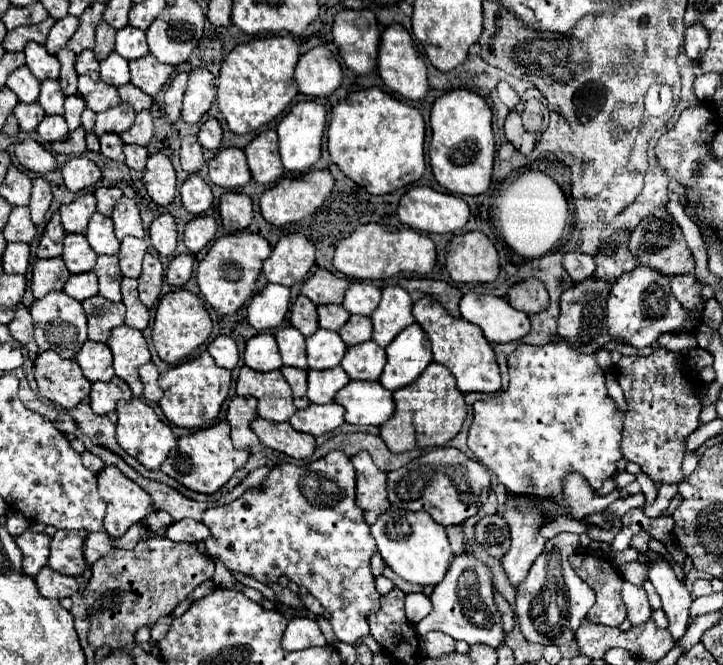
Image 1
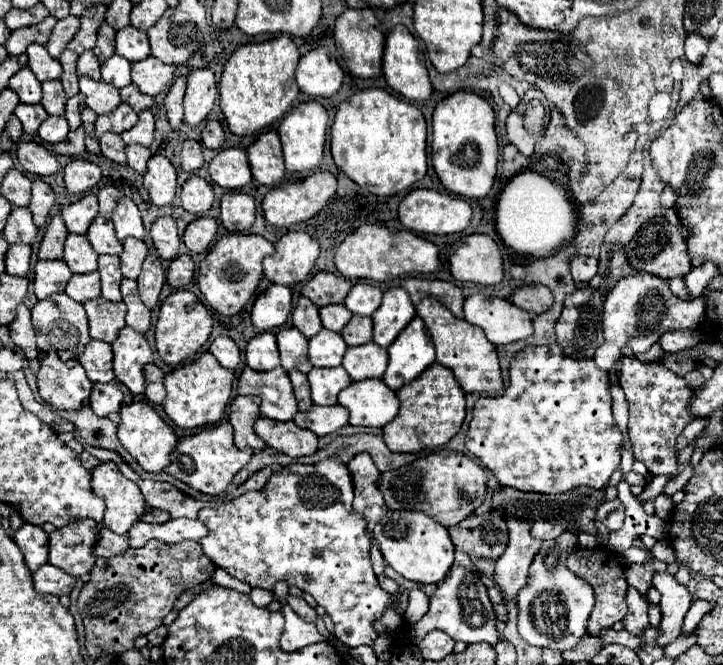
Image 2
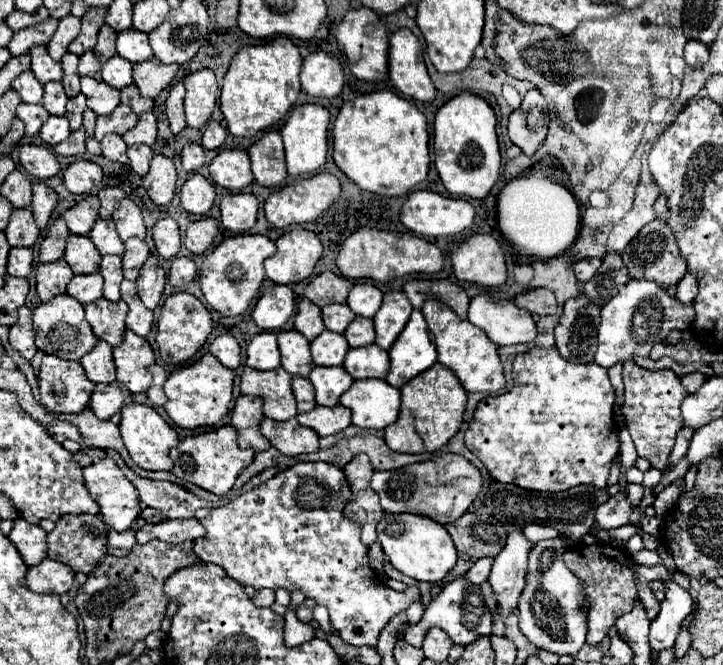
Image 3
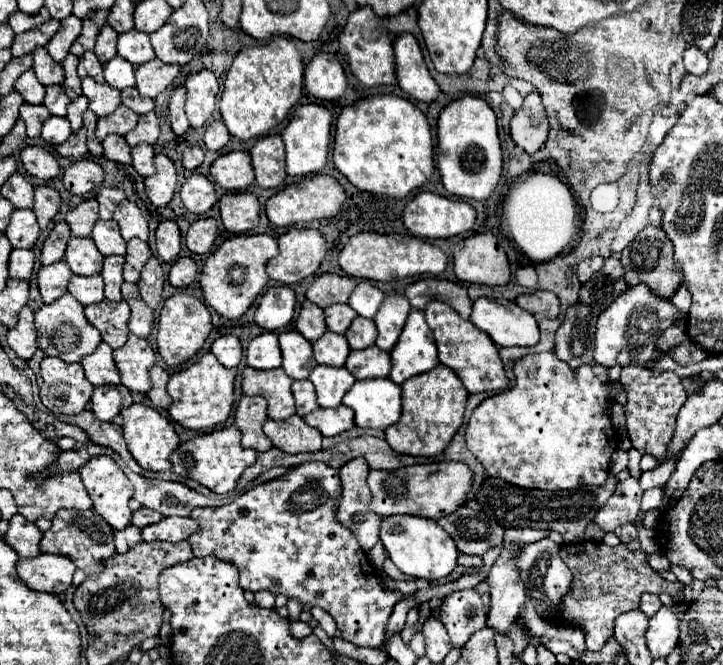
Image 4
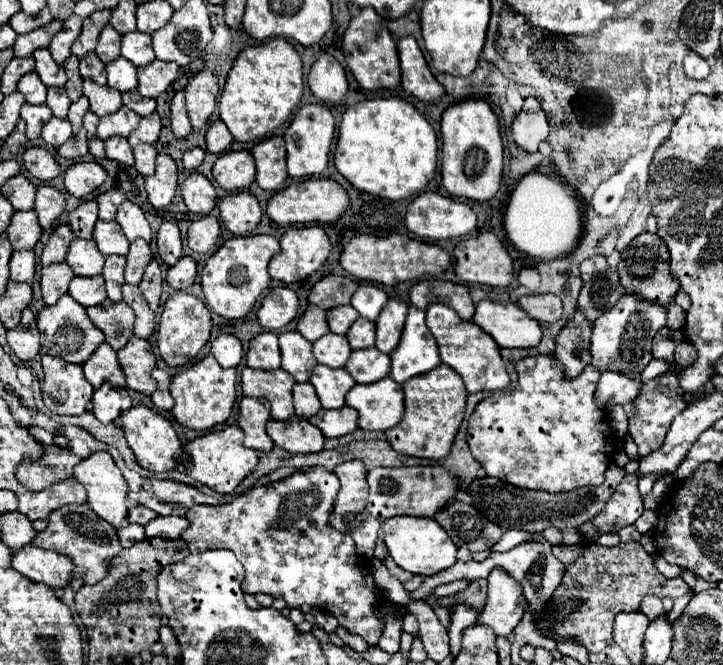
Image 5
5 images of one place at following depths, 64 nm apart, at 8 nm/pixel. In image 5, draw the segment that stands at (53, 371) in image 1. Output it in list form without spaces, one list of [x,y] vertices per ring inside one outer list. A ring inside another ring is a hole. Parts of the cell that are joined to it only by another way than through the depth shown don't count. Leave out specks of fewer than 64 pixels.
[[[42,356],[42,400],[46,408],[62,416],[80,416],[92,400],[92,384],[84,378],[80,364],[70,364],[58,356]]]

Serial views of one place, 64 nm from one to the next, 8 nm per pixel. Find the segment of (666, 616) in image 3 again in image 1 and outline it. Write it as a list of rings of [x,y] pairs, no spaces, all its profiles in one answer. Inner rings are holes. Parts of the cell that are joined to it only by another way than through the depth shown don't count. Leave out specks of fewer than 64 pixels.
[[[664,558],[652,560],[648,578],[654,584],[658,596],[662,598],[662,610],[670,620],[668,630],[674,634],[674,640],[680,640],[686,634],[688,610],[692,606],[690,592],[684,588],[684,584],[678,582],[670,562]]]

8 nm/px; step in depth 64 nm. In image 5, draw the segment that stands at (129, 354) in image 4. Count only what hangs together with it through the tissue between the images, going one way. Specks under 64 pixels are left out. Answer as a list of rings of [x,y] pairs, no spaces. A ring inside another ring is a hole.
[[[132,336],[124,348],[118,350],[118,362],[126,376],[126,386],[130,390],[150,396],[156,390],[156,384],[150,376],[156,366],[156,358],[148,340]]]

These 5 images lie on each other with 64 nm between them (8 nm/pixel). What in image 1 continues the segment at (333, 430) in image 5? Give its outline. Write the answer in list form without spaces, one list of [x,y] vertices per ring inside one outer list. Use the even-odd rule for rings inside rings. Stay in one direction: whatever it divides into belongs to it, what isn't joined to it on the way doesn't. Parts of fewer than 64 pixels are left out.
[[[336,402],[322,406],[310,404],[304,410],[296,410],[296,414],[288,422],[298,432],[320,436],[344,424],[344,408],[340,408]]]

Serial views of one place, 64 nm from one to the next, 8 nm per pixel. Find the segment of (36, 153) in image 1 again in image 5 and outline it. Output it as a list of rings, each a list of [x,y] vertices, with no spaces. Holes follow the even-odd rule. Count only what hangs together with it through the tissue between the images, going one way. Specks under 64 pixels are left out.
[[[38,146],[28,148],[22,158],[26,170],[38,180],[52,180],[60,174],[60,166],[56,158],[46,148],[38,148]]]

